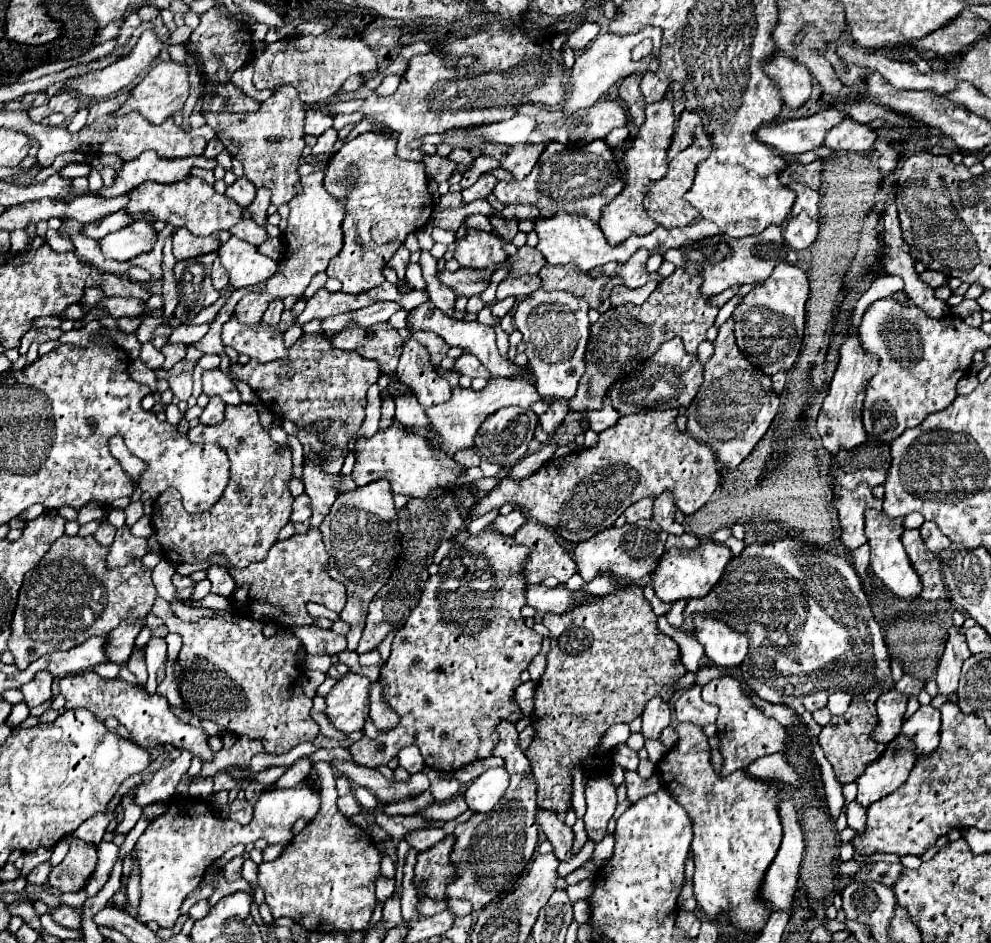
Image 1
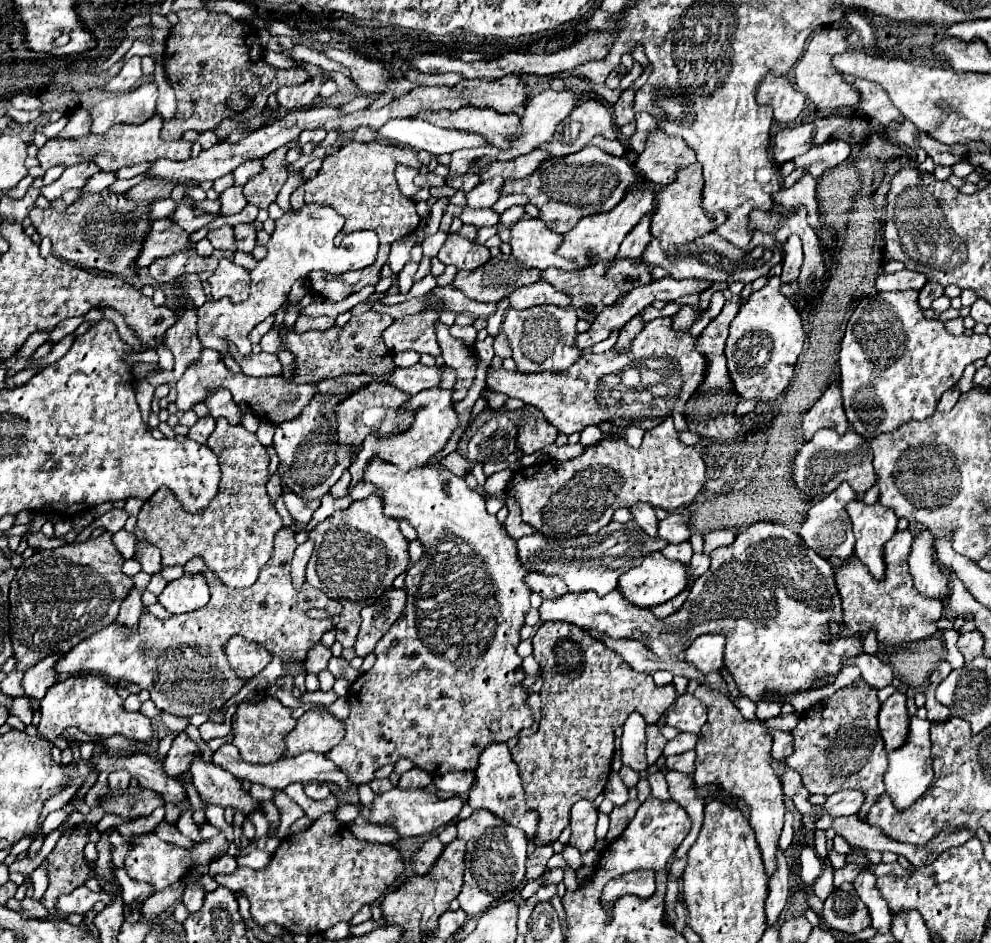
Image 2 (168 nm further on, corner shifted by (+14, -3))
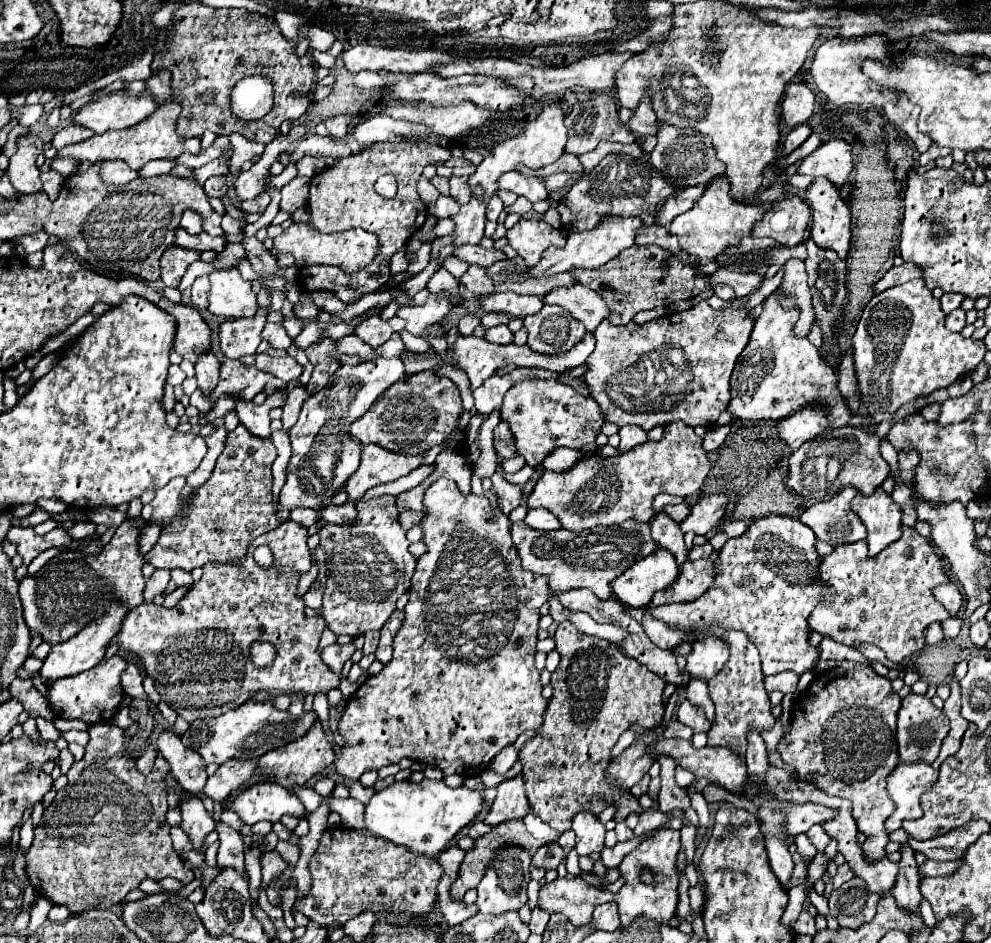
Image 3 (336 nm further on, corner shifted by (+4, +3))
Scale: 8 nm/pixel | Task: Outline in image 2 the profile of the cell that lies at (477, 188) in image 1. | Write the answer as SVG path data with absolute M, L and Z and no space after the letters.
M490 178L486 182L480 182L476 188L472 188L466 194L466 202L470 208L490 208L498 196L500 196L500 188L502 188L502 178Z

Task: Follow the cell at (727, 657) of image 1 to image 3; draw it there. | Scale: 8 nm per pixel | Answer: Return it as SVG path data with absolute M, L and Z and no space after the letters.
M702 638L692 644L692 652L686 658L686 672L690 678L710 680L728 660L728 646L718 638Z

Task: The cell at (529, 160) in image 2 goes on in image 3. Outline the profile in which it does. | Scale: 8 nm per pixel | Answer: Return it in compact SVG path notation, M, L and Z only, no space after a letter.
M564 152L564 154L558 158L558 162L554 162L552 166L546 166L544 170L528 170L528 168L524 168L524 166L520 166L520 170L522 170L524 174L528 174L528 176L538 176L538 178L544 178L544 176L550 176L550 174L556 174L556 172L570 172L570 174L572 174L572 172L584 172L578 156L568 154L568 152Z

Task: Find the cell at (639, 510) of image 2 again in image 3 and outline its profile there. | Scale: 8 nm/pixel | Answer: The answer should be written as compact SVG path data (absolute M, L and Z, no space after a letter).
M656 514L654 520L650 522L650 526L652 526L652 540L660 548L672 552L678 566L682 566L688 560L688 548L684 544L684 534L682 534L680 526L666 514Z

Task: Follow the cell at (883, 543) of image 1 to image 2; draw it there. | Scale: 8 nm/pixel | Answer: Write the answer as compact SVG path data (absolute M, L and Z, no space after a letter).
M854 500L846 506L846 512L854 526L856 548L854 554L870 570L876 580L884 580L886 562L884 562L884 544L896 532L898 518L894 512L882 508L882 504L866 506L862 500Z

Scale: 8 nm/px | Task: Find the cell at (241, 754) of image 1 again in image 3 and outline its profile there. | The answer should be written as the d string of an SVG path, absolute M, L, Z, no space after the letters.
M94 724L88 732L90 742L84 758L72 764L68 784L58 790L52 804L44 808L42 820L34 830L34 842L26 854L26 874L36 894L48 898L52 904L68 906L72 914L80 914L88 908L120 904L124 896L146 878L162 880L170 876L182 884L190 884L194 872L184 868L172 848L170 826L164 818L166 760L158 756L152 774L144 778L134 768L122 728Z

